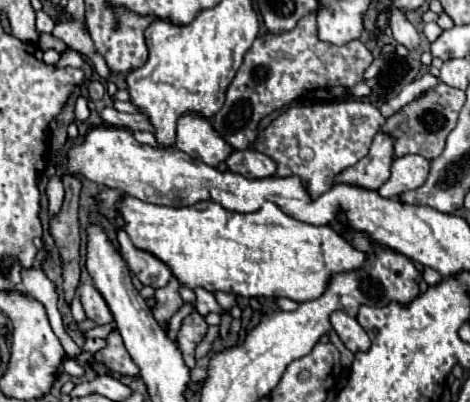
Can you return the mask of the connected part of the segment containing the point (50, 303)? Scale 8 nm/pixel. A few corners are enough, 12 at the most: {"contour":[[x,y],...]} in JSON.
{"contour":[[42,270],[24,272],[22,290],[46,308],[50,326],[66,356],[78,360],[70,338],[58,310],[54,282]]}

